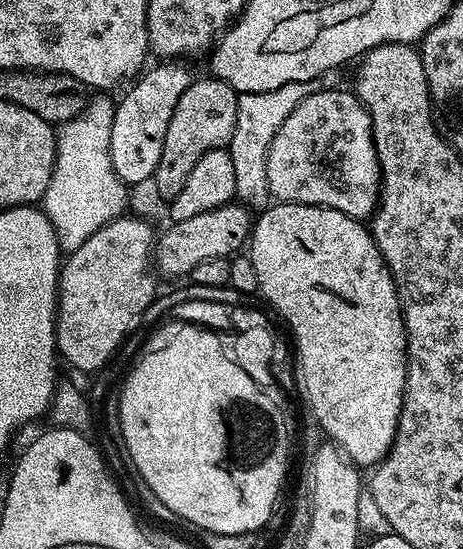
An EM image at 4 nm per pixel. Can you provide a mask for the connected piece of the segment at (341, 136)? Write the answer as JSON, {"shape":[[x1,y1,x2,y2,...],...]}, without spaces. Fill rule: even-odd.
{"shape":[[353,90,314,91,280,125,268,149,268,189,279,203,336,209,366,221,378,209,382,167,372,137,370,115]]}

